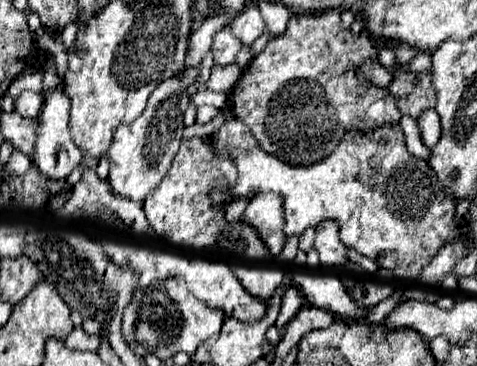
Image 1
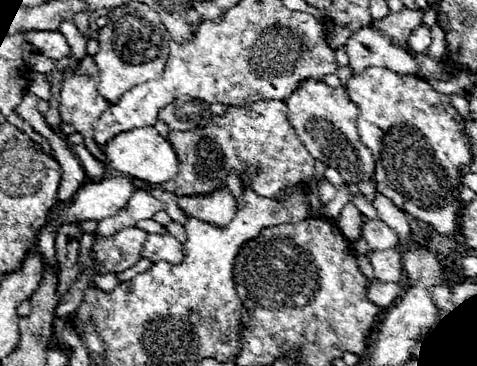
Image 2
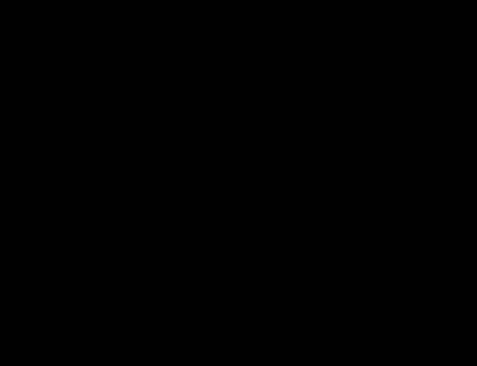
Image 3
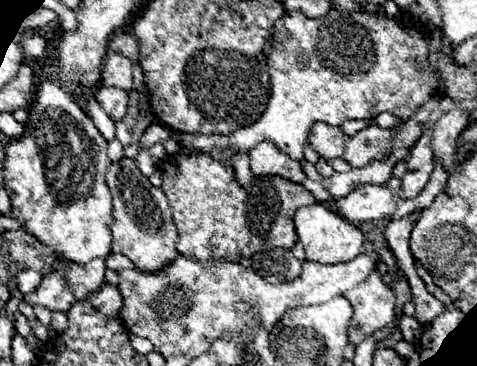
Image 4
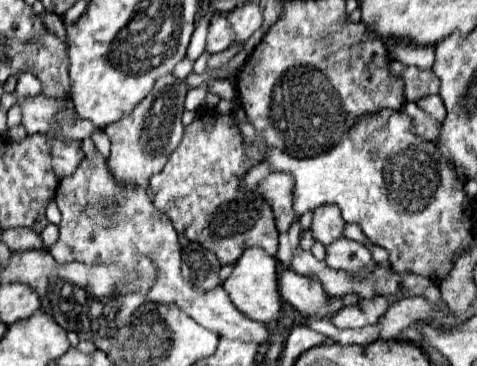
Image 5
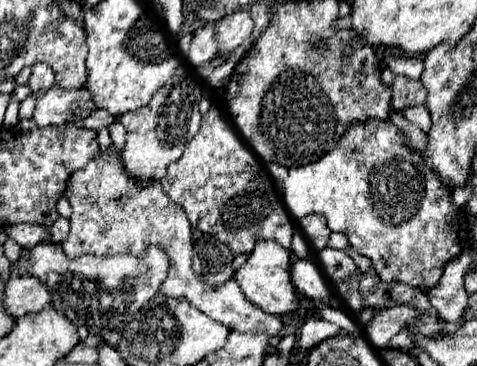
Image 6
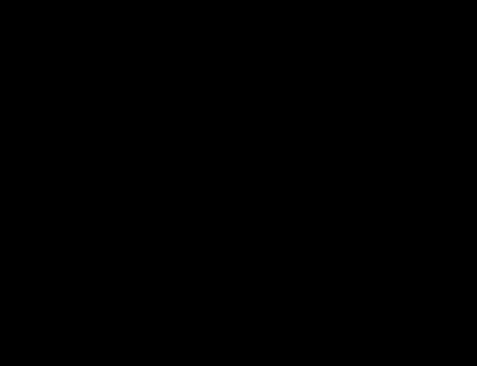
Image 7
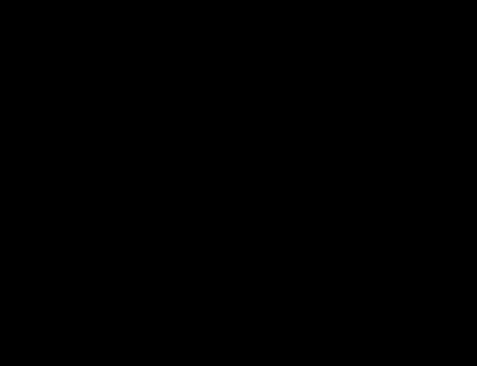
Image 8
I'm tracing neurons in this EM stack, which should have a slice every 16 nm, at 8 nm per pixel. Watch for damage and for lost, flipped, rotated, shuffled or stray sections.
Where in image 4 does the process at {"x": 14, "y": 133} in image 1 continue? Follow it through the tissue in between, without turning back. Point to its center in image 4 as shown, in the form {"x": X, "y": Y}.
{"x": 52, "y": 292}

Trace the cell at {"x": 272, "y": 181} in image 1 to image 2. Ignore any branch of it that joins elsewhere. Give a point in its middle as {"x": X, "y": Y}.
{"x": 163, "y": 321}

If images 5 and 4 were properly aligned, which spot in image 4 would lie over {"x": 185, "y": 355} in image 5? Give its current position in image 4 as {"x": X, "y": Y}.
{"x": 336, "y": 334}

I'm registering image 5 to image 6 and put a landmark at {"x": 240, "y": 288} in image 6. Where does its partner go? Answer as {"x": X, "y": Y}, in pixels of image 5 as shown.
{"x": 228, "y": 296}

